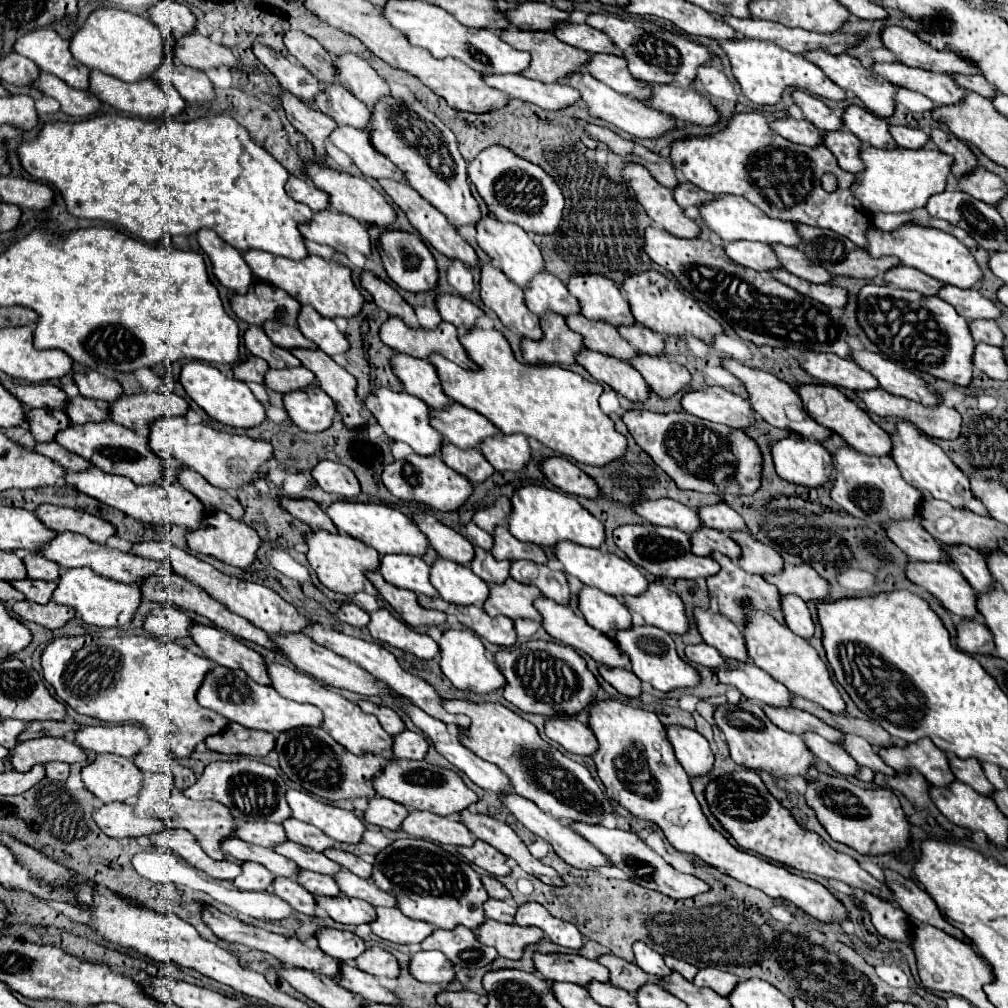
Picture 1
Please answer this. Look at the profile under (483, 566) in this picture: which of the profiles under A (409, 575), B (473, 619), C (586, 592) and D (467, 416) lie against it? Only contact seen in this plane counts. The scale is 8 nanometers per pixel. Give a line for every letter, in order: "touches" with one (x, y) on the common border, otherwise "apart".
A: apart
B: apart
C: apart
D: apart

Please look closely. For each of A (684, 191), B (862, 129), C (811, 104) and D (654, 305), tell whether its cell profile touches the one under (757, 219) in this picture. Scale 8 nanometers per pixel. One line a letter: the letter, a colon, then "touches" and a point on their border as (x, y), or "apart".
A: touches (707, 202)
B: apart
C: apart
D: apart

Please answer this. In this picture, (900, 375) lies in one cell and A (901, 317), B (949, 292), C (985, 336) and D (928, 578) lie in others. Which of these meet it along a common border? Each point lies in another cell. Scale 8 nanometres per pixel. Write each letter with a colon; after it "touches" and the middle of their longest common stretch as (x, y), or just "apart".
A: touches (897, 363)
B: apart
C: apart
D: apart

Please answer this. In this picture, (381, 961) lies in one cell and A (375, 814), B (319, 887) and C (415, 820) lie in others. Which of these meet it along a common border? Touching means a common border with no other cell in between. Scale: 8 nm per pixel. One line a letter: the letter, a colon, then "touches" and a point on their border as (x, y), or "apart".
A: apart
B: apart
C: apart

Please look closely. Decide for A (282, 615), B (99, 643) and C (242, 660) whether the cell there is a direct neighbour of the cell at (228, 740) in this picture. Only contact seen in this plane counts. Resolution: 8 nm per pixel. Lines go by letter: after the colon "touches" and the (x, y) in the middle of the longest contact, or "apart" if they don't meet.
A: apart
B: touches (217, 733)
C: apart

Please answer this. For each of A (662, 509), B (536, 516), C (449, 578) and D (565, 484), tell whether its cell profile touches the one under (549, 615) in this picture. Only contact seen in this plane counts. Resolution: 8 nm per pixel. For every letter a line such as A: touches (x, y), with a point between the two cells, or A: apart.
A: apart
B: apart
C: apart
D: apart

